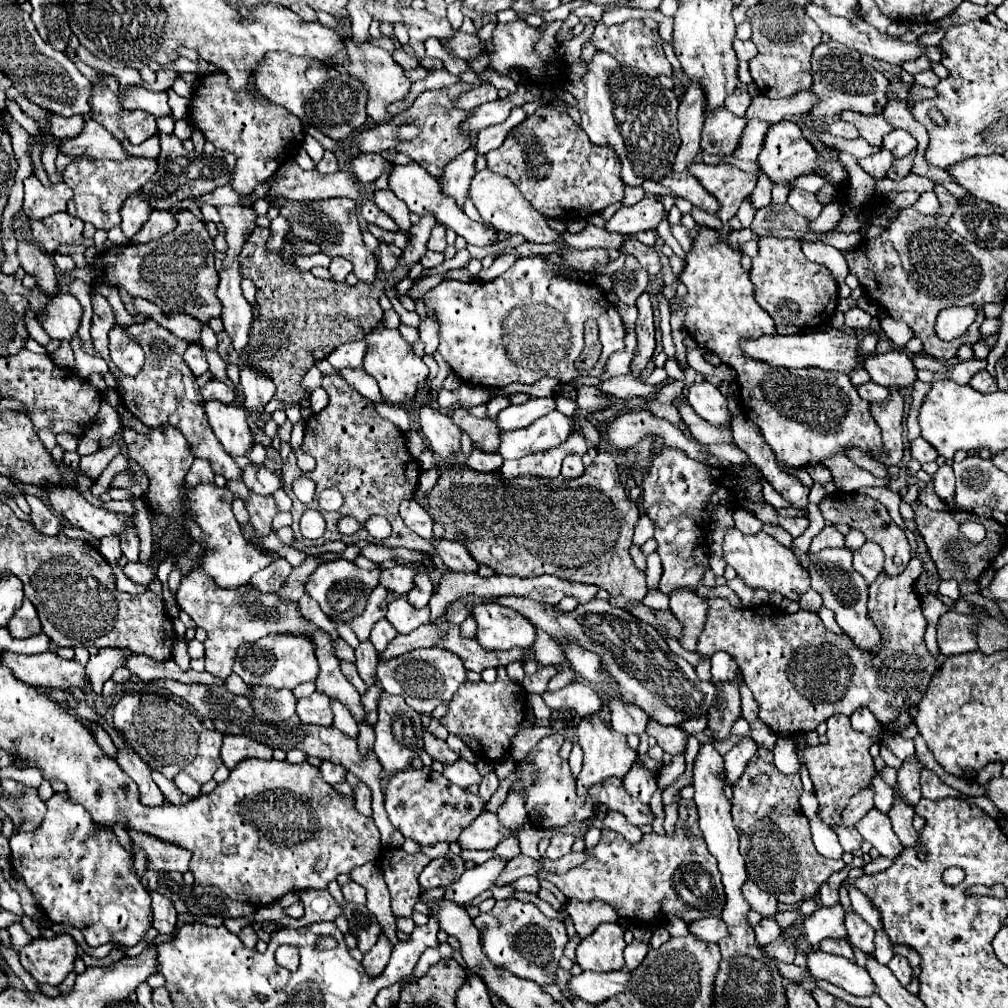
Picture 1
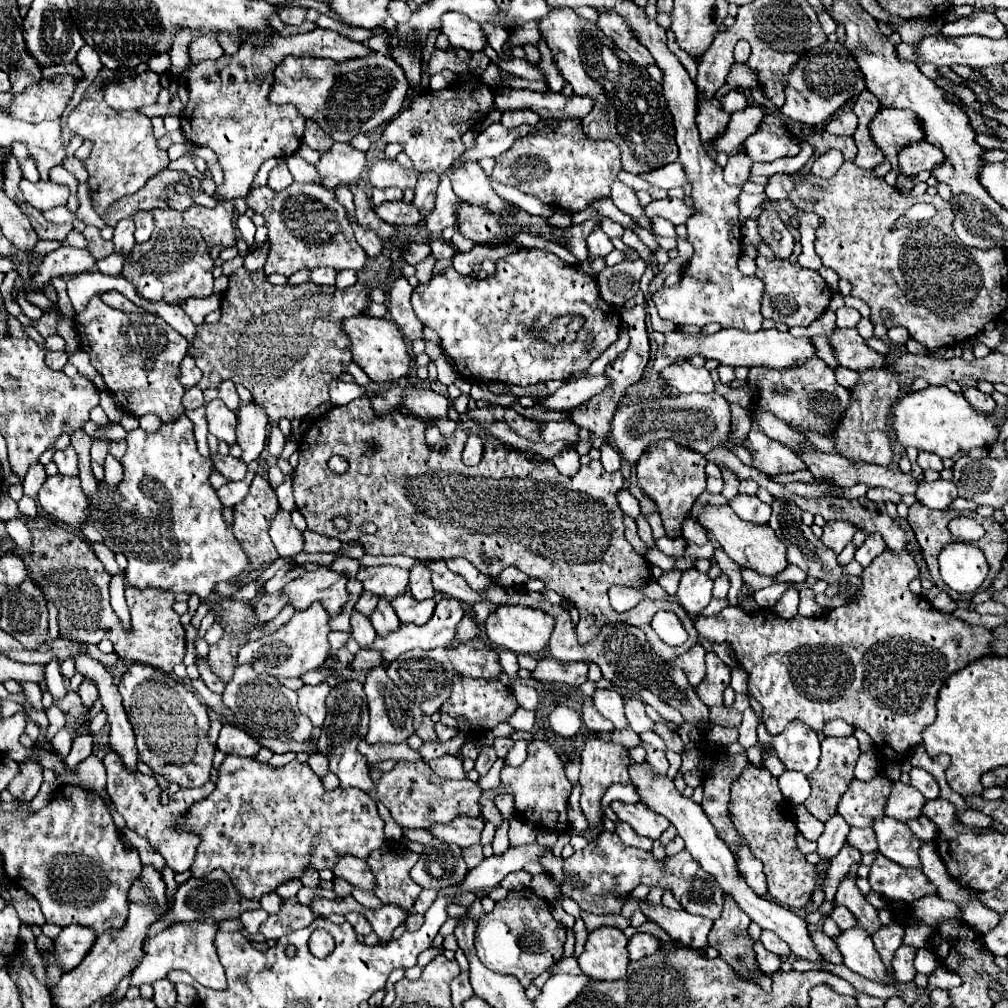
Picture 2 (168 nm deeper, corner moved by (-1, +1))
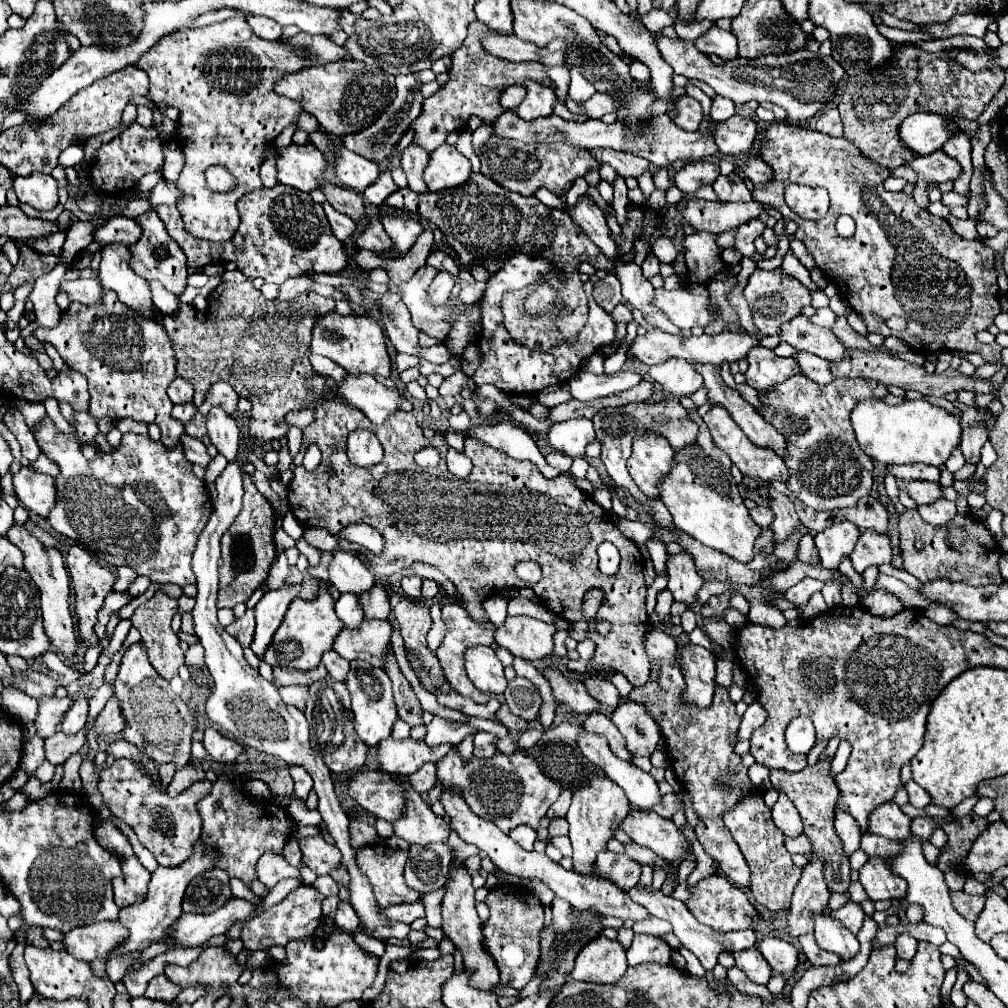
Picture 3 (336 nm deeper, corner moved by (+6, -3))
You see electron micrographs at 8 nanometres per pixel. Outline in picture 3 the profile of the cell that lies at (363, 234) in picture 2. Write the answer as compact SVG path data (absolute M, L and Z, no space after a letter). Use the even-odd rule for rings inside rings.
M323 203L323 209L325 209L325 215L327 215L329 223L331 223L333 235L335 235L341 243L347 243L347 241L353 237L353 233L357 231L357 225L355 225L347 215L335 211L329 203Z

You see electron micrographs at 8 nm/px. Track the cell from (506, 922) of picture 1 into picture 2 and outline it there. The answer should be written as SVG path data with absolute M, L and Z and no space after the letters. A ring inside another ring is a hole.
M532 889L508 891L502 901L496 901L494 911L478 921L476 929L476 951L480 961L496 973L514 975L522 987L528 987L534 977L562 959L564 941L566 931L554 921L550 903L540 899Z

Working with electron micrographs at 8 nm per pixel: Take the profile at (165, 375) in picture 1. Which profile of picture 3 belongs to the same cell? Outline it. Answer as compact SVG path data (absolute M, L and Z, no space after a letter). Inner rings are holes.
M105 291L103 303L95 307L71 303L71 307L63 311L57 327L41 327L33 335L41 343L47 341L55 345L65 363L89 379L89 413L97 419L131 417L147 425L159 425L159 415L169 419L171 403L163 401L159 405L159 395L167 395L167 385L175 377L177 357L173 343L163 325L137 315L137 311L129 311L129 307L117 299L115 291Z

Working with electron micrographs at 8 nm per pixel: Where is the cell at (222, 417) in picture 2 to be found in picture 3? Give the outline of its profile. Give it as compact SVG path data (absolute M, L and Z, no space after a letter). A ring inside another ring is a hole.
M213 407L207 415L207 435L211 443L223 453L227 459L233 459L239 449L239 427L231 415L221 411L221 407Z

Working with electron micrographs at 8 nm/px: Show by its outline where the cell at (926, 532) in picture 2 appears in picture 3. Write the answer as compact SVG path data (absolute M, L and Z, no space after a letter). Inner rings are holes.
M905 509L899 515L901 557L905 571L915 575L923 583L929 583L929 579L949 579L969 585L1001 585L1003 577L999 573L999 559L1003 551L991 531L985 527L985 523L971 515L957 515L953 523L961 523L967 529L967 541L957 549L947 545L947 529L929 527L929 523L925 523L921 515L917 515L917 509Z

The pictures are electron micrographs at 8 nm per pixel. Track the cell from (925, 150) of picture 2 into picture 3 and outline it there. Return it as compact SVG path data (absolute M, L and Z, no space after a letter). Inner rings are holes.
M941 149L929 155L919 155L917 159L913 159L913 163L907 163L905 167L909 167L911 171L917 173L919 181L953 181L961 175L961 167L955 159L951 159L949 155L945 155Z

